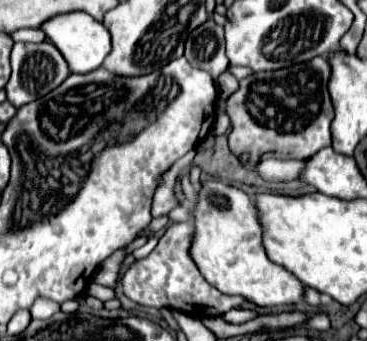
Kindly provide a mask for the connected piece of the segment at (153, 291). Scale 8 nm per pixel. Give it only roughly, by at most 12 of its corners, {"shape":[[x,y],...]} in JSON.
{"shape":[[174,223],[120,277],[138,305],[196,319],[242,307],[190,257],[194,223]]}

